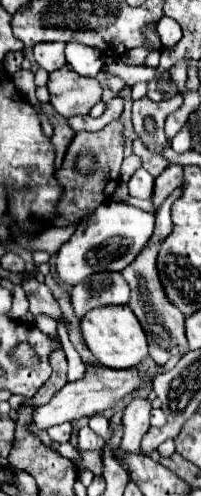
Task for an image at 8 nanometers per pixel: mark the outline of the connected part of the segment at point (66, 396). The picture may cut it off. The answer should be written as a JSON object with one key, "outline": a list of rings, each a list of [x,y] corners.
{"outline":[[[88,364],[84,378],[76,380],[76,382],[68,382],[46,406],[34,408],[34,424],[42,430],[54,426],[54,424],[62,424],[62,422],[72,422],[78,420],[82,416],[94,416],[100,414],[104,410],[112,410],[124,396],[142,390],[146,386],[150,386],[154,380],[154,376],[146,374],[140,376],[138,368],[128,368],[128,370],[114,370],[108,366],[100,366],[100,364]]]}

